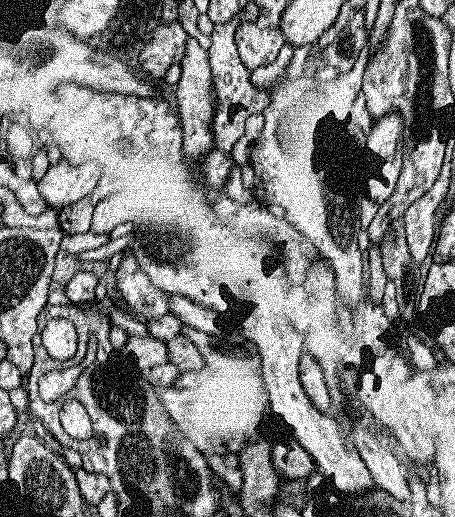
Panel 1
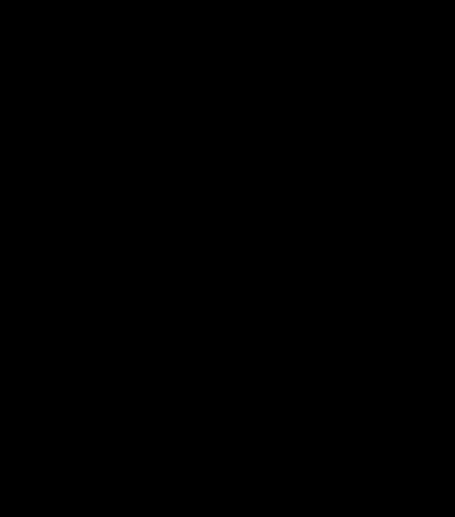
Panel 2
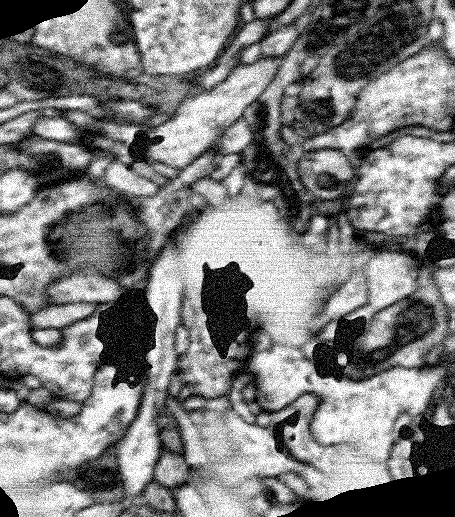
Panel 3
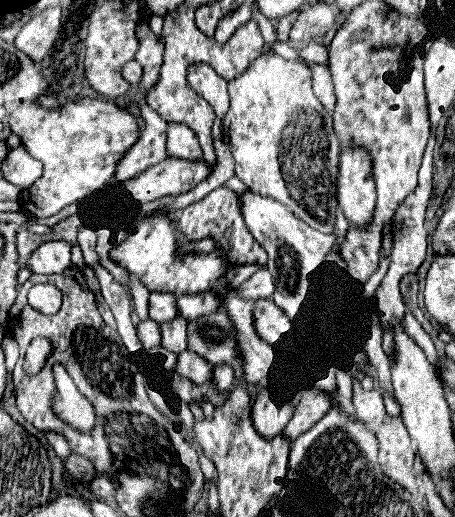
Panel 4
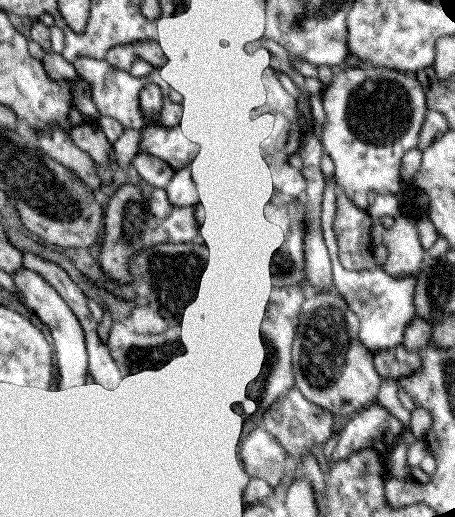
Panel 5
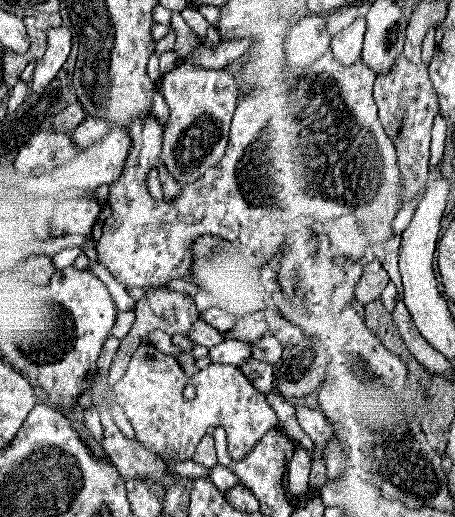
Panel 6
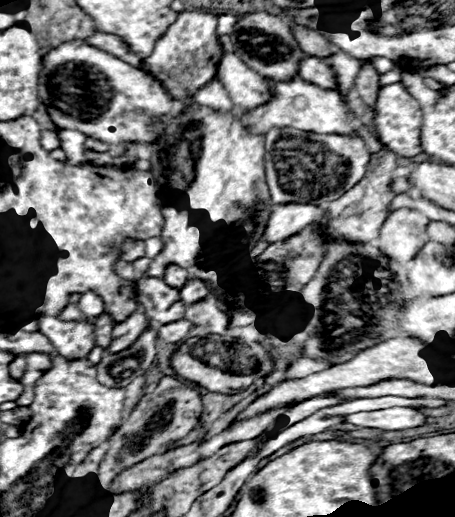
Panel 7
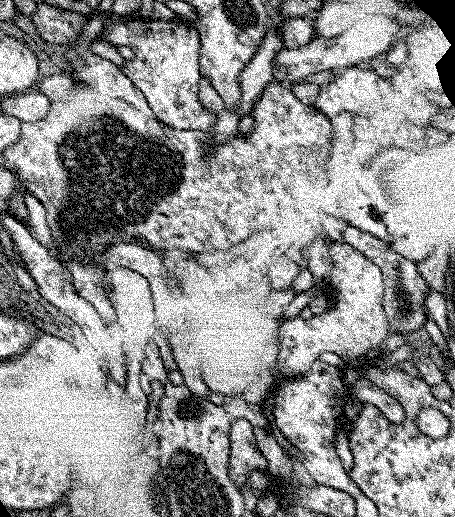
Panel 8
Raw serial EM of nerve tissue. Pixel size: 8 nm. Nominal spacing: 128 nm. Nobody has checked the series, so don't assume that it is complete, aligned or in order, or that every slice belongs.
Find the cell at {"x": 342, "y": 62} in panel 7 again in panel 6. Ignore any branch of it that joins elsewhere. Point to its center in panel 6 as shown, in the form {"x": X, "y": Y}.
{"x": 311, "y": 136}

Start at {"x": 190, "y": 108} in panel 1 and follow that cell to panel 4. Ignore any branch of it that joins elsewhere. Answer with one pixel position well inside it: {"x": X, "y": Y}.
{"x": 150, "y": 54}

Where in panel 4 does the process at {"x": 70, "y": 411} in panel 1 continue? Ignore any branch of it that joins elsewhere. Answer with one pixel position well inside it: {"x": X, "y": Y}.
{"x": 71, "y": 406}

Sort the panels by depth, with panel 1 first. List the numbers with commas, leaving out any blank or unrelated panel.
1, 4, 3, 8, 6, 5, 7

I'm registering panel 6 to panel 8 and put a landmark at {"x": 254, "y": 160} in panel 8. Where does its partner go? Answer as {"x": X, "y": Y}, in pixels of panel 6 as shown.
{"x": 179, "y": 226}

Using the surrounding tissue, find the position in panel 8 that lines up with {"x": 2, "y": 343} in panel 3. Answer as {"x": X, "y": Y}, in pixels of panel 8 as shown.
{"x": 102, "y": 28}

